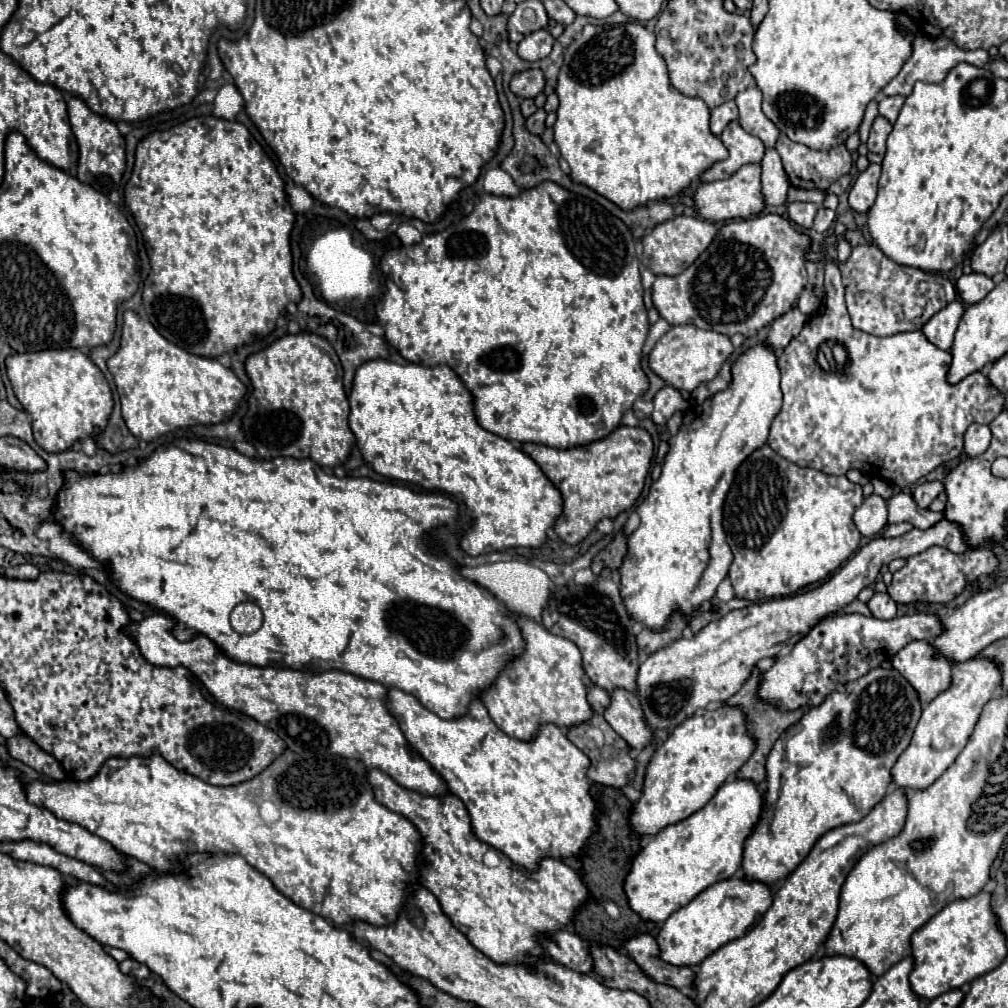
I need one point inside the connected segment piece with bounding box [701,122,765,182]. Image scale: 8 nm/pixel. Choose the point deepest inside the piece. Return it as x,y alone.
743,148

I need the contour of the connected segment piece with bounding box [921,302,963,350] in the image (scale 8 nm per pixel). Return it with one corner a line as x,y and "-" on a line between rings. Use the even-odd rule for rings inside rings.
951,302
947,308
943,308
941,312
937,312
923,328
921,332
925,334
925,338
935,344
941,350
949,350
951,342
953,342
953,334
957,330
957,324
963,316
963,306
961,302

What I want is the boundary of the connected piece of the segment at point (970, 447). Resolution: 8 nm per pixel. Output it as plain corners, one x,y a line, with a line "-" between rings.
971,424
965,432
965,452
967,456
979,456
989,448
991,430
983,424

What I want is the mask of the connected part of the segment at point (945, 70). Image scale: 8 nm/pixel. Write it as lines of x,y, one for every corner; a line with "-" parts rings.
917,32
915,38
913,38
913,54
907,58
907,62
903,64
901,72
883,88
883,94
885,96
909,96
913,92
913,84
917,80
923,80
923,82
943,82
945,76
949,74
951,68
955,68
957,64
961,62
967,62
967,64
975,64
975,66
985,66
989,62
989,54
987,50
963,50
959,48
951,38
933,38
929,34
923,34
923,32

